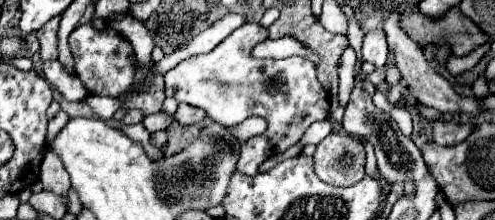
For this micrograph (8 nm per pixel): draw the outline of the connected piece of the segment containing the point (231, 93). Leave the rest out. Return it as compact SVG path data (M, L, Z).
M244 23L210 53L190 57L164 75L166 97L204 109L212 121L226 129L240 125L250 115L266 119L268 129L264 135L238 143L238 171L250 177L258 175L258 169L266 159L280 155L298 143L314 121L326 119L330 107L330 97L316 79L314 63L304 57L254 59L252 49L260 41L266 41L266 27L260 23Z

